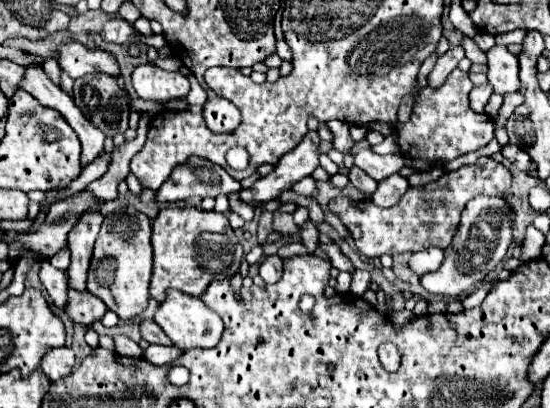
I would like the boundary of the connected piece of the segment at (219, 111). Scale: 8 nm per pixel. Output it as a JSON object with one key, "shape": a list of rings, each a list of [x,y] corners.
{"shape":[[[207,91],[207,101],[203,105],[203,119],[211,133],[221,135],[221,133],[233,133],[233,129],[239,127],[241,113],[231,101],[225,101],[223,97]]]}

